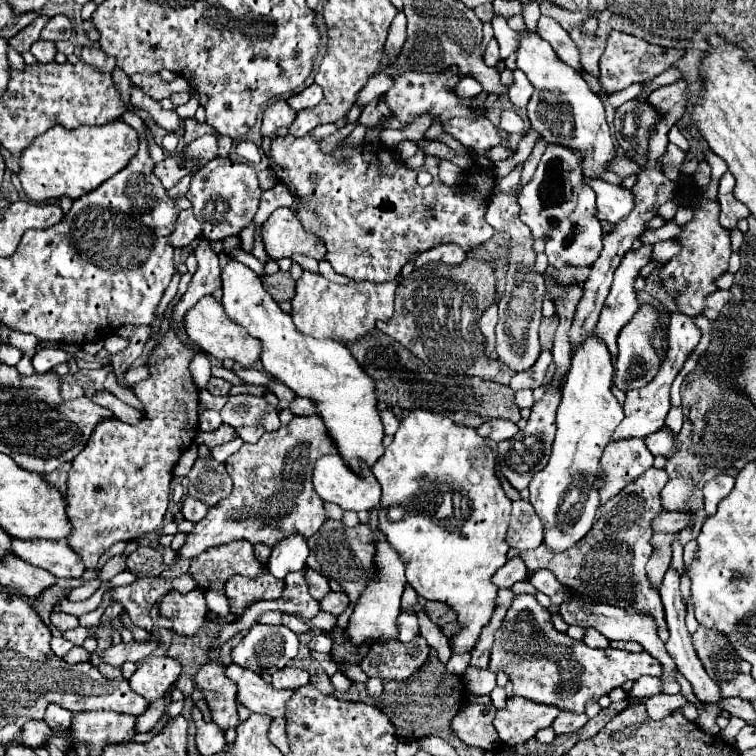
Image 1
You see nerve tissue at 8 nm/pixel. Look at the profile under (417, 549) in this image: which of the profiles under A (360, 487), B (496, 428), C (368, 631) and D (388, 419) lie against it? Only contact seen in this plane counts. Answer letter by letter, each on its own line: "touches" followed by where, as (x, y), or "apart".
A: touches (378, 482)
B: touches (478, 433)
C: touches (390, 544)
D: touches (397, 428)

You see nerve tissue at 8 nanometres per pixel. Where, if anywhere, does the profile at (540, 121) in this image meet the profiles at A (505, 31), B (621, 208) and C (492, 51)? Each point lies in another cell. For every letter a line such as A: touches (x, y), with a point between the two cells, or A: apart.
A: touches (517, 41)
B: touches (589, 178)
C: apart

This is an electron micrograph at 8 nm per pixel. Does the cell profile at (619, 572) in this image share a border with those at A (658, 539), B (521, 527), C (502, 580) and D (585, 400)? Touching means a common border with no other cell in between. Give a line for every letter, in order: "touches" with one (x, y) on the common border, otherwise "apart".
A: touches (646, 563)
B: touches (527, 548)
C: touches (523, 561)
D: touches (575, 542)

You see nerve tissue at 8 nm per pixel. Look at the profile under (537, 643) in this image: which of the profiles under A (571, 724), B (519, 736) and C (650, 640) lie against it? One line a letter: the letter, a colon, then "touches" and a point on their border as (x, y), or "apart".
A: touches (572, 710)
B: touches (539, 702)
C: touches (657, 659)

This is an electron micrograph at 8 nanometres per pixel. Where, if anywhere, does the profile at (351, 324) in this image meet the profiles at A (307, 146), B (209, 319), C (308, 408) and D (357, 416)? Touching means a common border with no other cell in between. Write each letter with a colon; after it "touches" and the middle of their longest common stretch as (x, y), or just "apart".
A: touches (374, 281)
B: apart
C: apart
D: touches (309, 334)

